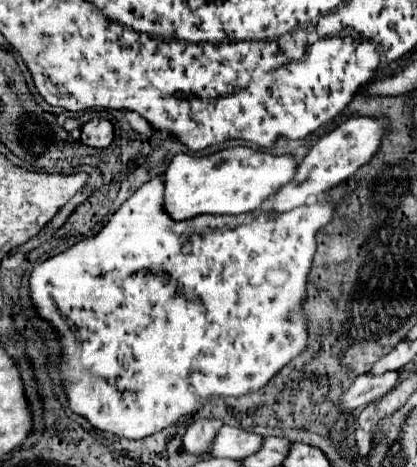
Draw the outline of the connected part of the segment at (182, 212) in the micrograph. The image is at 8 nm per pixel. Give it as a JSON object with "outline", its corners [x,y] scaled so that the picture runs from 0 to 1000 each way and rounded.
{"outline":[[[597,315],[540,319],[501,336],[463,336],[429,328],[391,375],[396,422],[391,448],[415,473],[444,473],[472,460],[573,460],[612,452],[631,430],[703,383],[712,349],[698,332],[645,332]]]}

